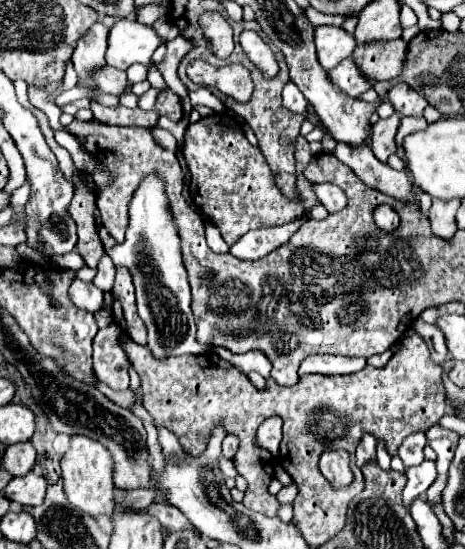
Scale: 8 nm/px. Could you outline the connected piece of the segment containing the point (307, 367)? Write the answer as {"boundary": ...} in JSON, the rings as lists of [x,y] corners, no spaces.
{"boundary":[[[332,354],[308,356],[298,370],[299,376],[306,374],[347,375],[360,372],[366,366],[364,358],[346,358]]]}

